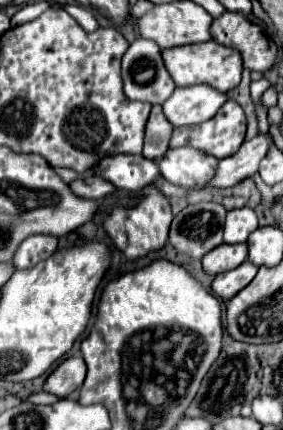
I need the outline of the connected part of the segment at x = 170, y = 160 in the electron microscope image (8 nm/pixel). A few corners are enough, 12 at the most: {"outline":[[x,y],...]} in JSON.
{"outline":[[192,147],[168,149],[162,177],[202,189],[218,159]]}

